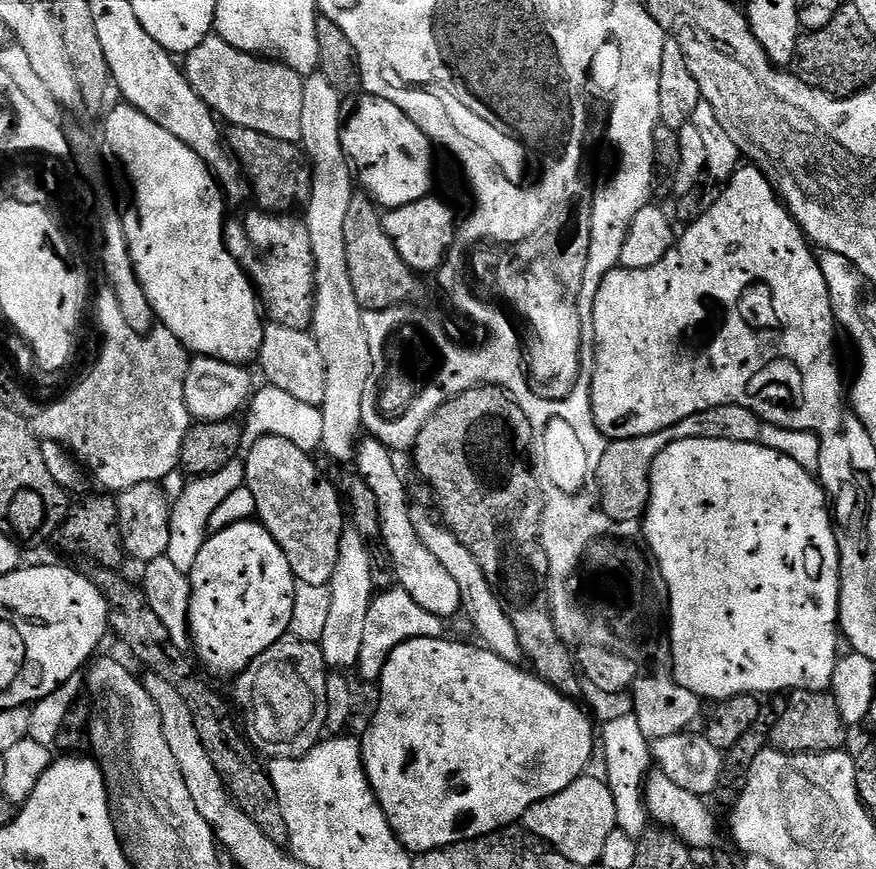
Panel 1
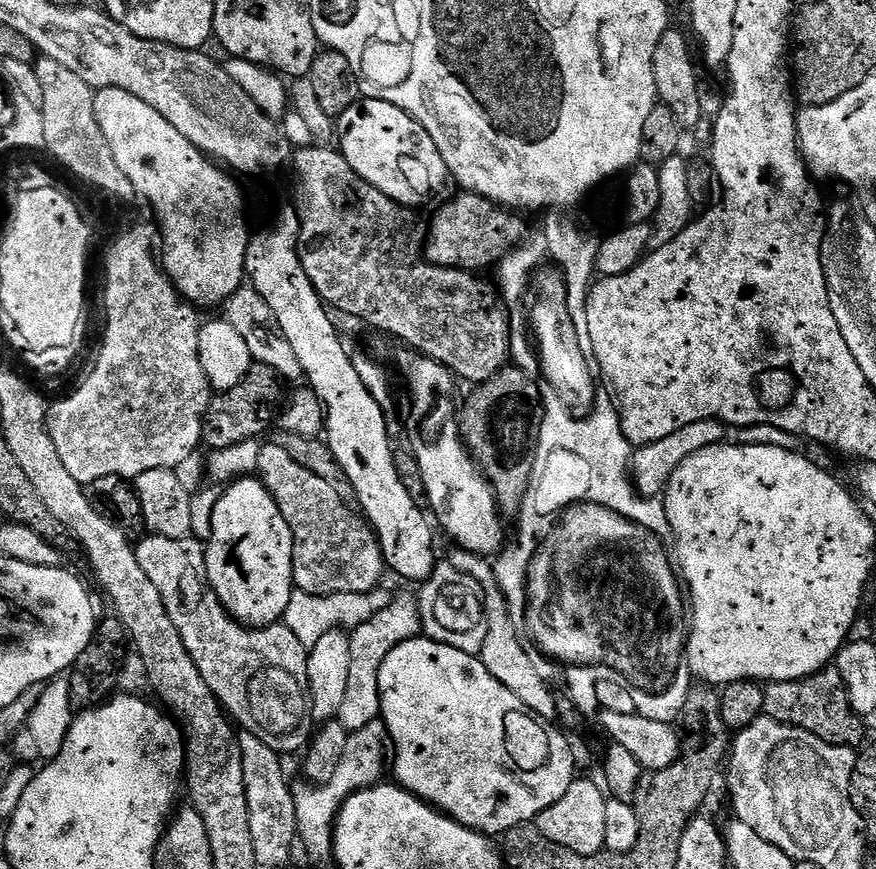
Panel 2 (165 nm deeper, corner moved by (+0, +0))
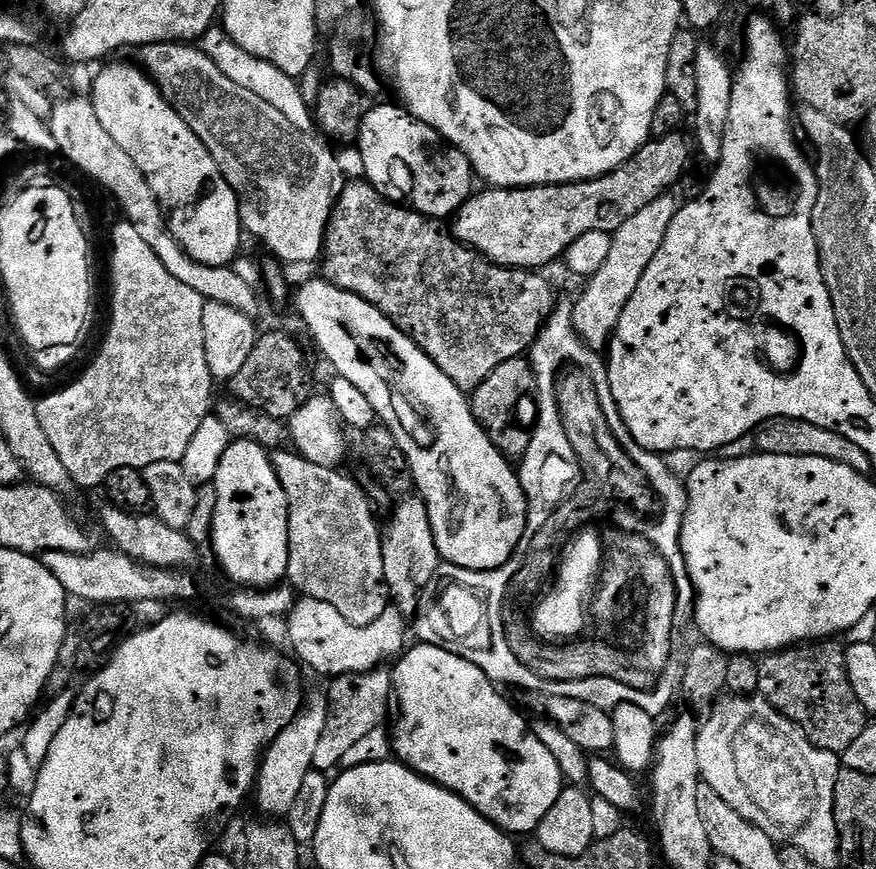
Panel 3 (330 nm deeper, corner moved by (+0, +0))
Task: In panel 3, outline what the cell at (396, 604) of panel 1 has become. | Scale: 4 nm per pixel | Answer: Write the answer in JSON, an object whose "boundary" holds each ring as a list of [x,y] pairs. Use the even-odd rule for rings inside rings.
{"boundary":[[[388,670],[363,672],[353,676],[337,676],[326,688],[328,697],[328,717],[326,728],[322,730],[322,738],[318,741],[314,753],[313,769],[325,774],[331,768],[339,769],[344,763],[346,754],[370,730],[381,727],[385,723],[384,715],[388,712],[388,700],[393,699],[392,673]]]}

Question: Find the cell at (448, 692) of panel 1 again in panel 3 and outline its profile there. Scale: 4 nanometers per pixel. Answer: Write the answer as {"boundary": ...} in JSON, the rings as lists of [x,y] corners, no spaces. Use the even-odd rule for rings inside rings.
{"boundary":[[[420,642],[417,645],[417,648],[409,647],[391,669],[394,700],[400,703],[396,725],[390,728],[395,759],[407,764],[425,780],[461,796],[475,812],[485,816],[497,828],[503,828],[509,834],[535,833],[542,818],[550,814],[550,806],[558,802],[566,787],[558,762],[554,762],[550,750],[538,742],[529,721],[520,717],[519,710],[472,660],[450,654],[450,650],[433,644]]]}

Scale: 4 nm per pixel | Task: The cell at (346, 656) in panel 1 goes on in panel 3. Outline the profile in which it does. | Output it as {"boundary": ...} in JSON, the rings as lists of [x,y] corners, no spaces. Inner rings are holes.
{"boundary":[[[309,691],[302,705],[302,711],[292,719],[290,726],[286,726],[286,730],[278,734],[273,744],[265,747],[254,785],[254,800],[256,796],[257,806],[268,815],[265,817],[287,817],[290,806],[294,806],[302,781],[306,779],[306,774],[314,771],[312,766],[314,753],[319,739],[322,738],[322,730],[326,728],[327,717],[327,695],[323,691]]]}

